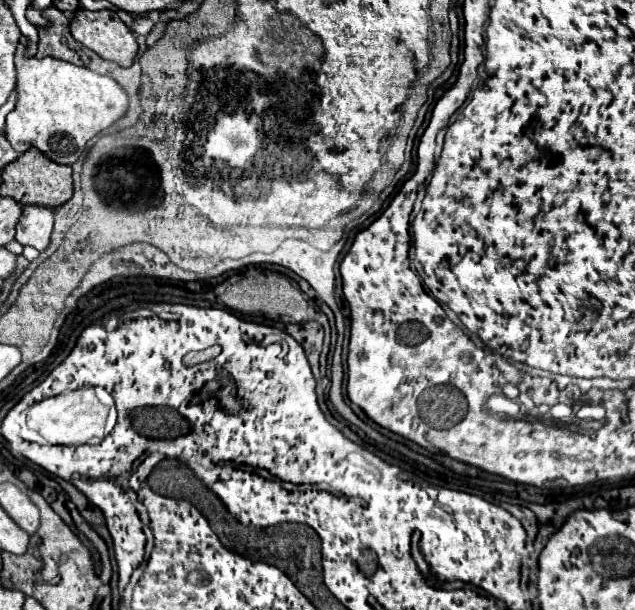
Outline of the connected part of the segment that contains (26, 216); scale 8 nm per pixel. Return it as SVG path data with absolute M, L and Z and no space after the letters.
M36 204L22 206L20 224L16 224L16 240L20 244L34 246L36 250L44 250L50 242L54 224L52 208L40 208Z

